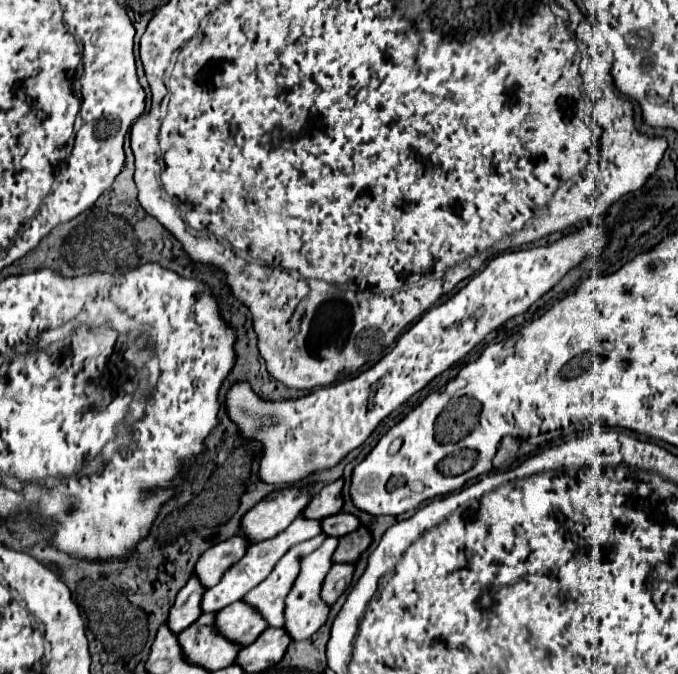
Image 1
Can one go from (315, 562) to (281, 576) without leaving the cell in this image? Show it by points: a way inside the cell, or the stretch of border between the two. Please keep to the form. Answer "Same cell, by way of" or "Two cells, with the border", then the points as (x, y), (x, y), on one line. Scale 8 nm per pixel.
Two cells, with the border (285, 604), (288, 593), (291, 593), (292, 587), (299, 577), (303, 560), (310, 553), (316, 552), (316, 549), (319, 549), (324, 544), (327, 537)

